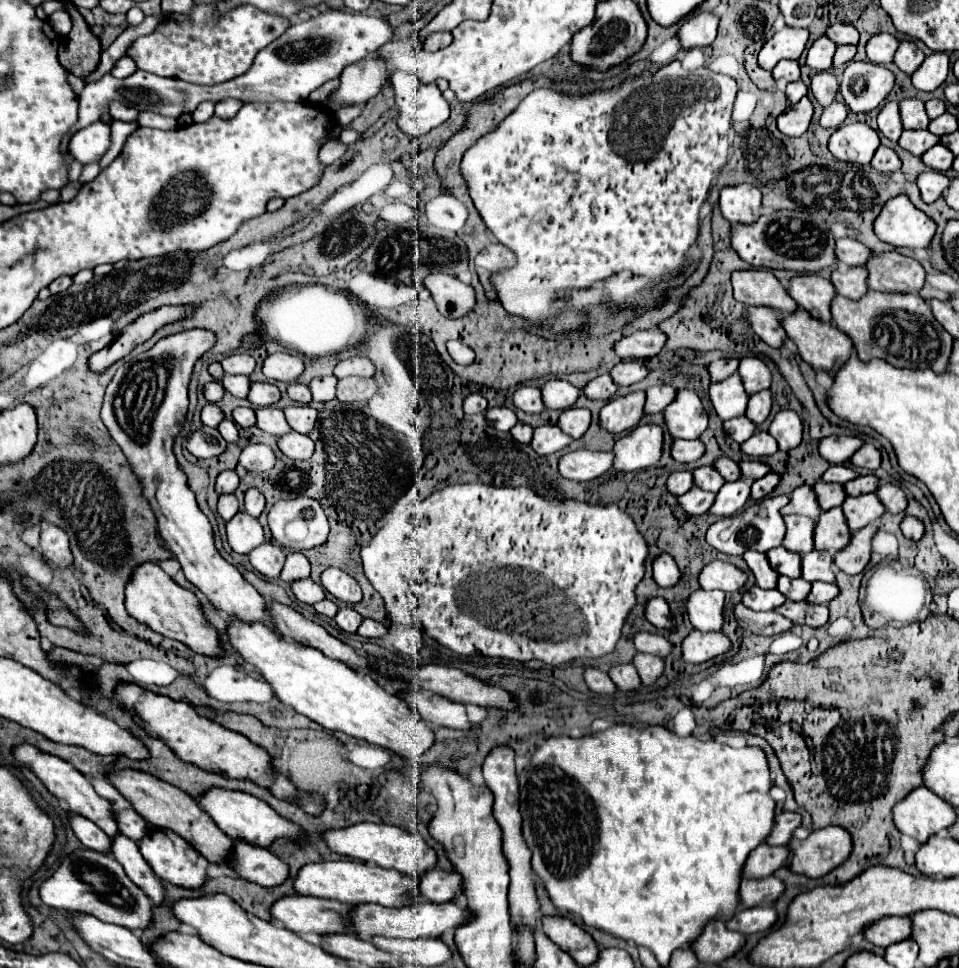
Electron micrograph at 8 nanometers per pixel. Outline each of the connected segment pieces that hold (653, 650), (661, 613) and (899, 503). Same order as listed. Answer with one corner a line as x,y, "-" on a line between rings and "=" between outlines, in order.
638,632
634,636
634,644
638,652
656,654
660,658
666,658
672,652
670,640
666,640
662,634
650,634
650,632
=
652,598
648,604
646,604
646,618
660,630
672,630
674,628
674,622
672,622
672,616
670,616
670,608
668,608
668,602
664,598
=
882,484
876,492
876,496
880,498
880,502
886,506
888,512
892,514
900,514
906,510
908,506
908,498
904,494
904,490
900,486
894,486
894,484

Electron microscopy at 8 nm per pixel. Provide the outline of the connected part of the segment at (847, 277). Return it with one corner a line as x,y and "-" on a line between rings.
864,266
850,268
848,272
840,272
840,270
832,272
832,284
836,292
850,300
860,300
868,292
866,280
868,280
868,270

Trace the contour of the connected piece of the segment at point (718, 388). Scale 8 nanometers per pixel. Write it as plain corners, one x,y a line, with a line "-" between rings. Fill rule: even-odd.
732,374
722,382
710,384
710,400
722,420
744,416
748,406
748,394
744,392
744,384
738,374

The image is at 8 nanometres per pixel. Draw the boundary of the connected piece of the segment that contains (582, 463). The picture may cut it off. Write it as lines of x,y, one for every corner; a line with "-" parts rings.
576,450
560,458
560,474
576,482
588,482
602,476
612,468
612,452
594,452
594,450

